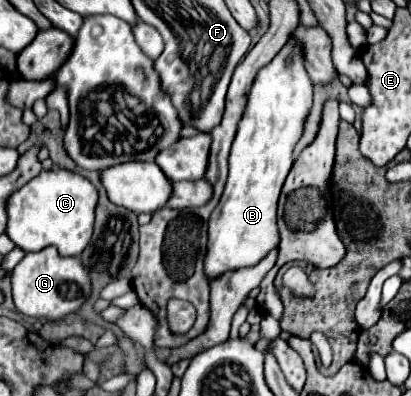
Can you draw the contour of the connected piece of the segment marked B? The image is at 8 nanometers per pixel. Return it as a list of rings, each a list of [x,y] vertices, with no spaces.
[[[290,39],[280,53],[258,71],[252,83],[230,151],[226,189],[208,223],[208,253],[204,261],[208,279],[258,263],[280,241],[276,227],[278,195],[292,167],[294,147],[304,135],[304,123],[310,115],[314,95],[314,85],[310,75],[306,75],[304,61],[302,47]]]

